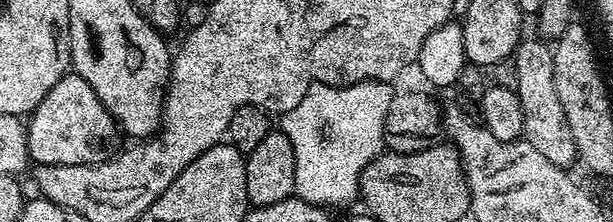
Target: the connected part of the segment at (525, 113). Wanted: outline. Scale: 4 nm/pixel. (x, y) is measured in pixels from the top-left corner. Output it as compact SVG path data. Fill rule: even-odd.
M539 36L525 37L521 41L512 58L518 72L515 92L518 100L522 100L523 141L529 142L541 156L546 156L550 164L568 168L571 167L571 162L577 161L576 145L570 124L566 124L566 112L562 112L562 100L558 100L558 88L554 88L552 51L553 47Z

